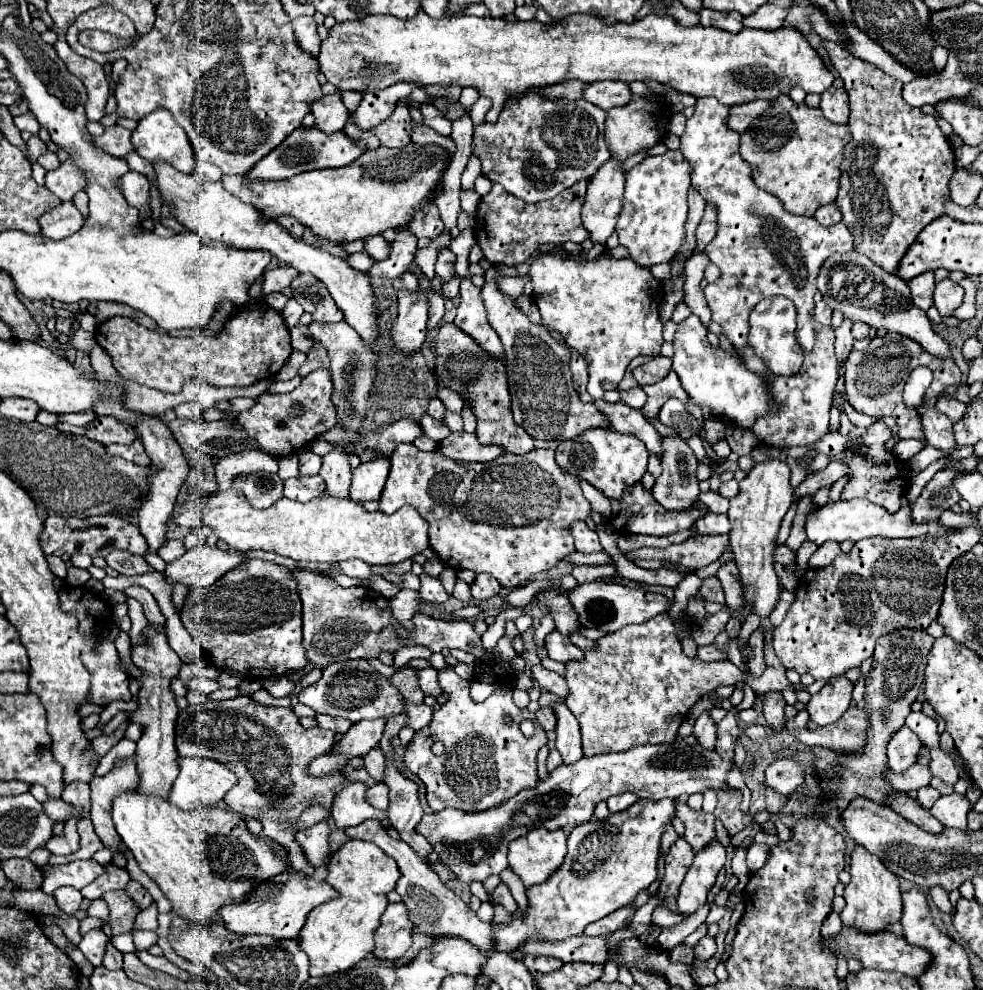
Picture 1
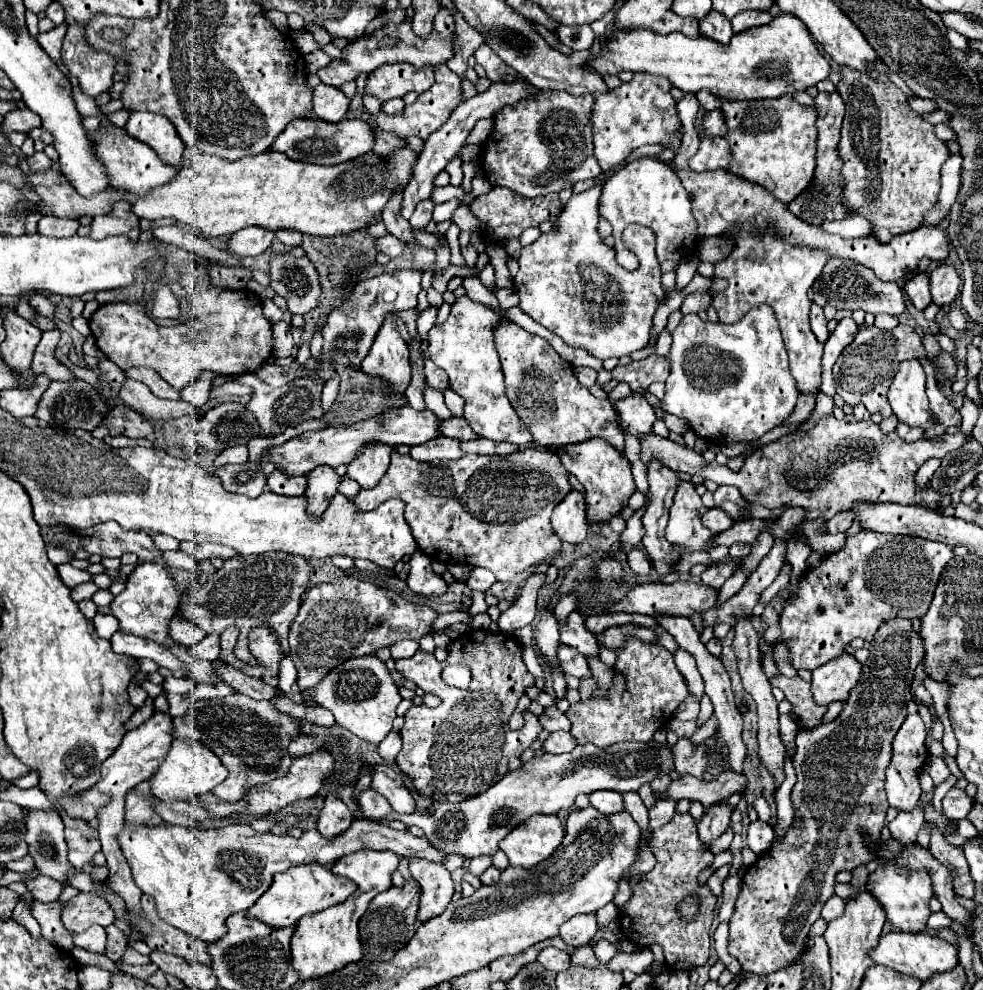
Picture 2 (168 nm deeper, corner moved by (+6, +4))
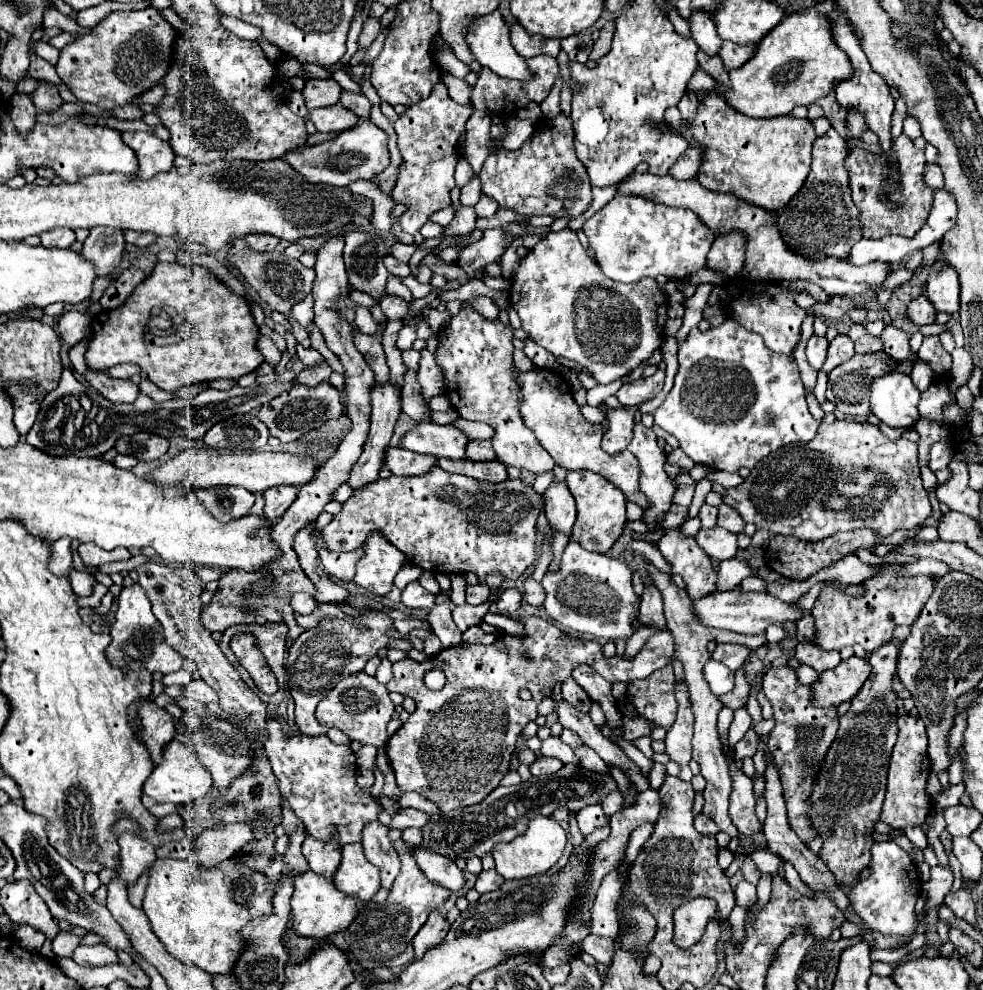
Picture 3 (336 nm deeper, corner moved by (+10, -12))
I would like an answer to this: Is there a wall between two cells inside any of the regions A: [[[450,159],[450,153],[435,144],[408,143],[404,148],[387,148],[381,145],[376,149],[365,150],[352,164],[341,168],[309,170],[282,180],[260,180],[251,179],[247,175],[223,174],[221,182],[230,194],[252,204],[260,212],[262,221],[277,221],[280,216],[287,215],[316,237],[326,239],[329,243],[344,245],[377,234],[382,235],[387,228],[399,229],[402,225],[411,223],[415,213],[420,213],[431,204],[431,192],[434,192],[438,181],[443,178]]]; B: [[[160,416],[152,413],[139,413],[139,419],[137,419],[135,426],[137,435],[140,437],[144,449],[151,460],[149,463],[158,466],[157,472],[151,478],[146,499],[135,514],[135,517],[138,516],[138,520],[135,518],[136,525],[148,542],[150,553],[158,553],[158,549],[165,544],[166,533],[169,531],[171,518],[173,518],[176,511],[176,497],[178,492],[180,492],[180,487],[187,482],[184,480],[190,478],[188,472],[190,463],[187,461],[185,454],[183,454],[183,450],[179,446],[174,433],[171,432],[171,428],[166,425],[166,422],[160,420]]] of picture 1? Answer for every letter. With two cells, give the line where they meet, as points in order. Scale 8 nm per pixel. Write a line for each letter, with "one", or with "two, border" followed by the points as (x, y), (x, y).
A: one
B: one

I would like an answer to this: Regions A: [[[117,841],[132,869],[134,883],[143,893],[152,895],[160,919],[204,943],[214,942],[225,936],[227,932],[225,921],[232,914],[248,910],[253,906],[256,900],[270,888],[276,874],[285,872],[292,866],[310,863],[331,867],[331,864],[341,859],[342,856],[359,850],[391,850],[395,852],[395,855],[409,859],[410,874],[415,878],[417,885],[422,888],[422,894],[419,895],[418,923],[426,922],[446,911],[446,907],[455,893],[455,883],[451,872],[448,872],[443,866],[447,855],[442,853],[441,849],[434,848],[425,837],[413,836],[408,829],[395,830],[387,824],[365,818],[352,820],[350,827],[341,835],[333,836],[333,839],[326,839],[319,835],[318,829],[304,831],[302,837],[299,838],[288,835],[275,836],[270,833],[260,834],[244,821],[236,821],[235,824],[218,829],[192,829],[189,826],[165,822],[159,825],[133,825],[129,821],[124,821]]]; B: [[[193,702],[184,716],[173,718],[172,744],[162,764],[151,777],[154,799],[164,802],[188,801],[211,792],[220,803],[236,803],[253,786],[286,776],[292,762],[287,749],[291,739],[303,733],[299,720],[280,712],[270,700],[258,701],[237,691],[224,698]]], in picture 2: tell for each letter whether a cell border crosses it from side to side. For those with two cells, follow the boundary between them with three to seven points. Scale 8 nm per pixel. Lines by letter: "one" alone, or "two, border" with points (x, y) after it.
A: two, border (409, 859), (411, 857), (418, 857), (442, 863)
B: two, border (173, 740), (192, 739), (202, 743), (219, 759), (228, 774), (211, 792)

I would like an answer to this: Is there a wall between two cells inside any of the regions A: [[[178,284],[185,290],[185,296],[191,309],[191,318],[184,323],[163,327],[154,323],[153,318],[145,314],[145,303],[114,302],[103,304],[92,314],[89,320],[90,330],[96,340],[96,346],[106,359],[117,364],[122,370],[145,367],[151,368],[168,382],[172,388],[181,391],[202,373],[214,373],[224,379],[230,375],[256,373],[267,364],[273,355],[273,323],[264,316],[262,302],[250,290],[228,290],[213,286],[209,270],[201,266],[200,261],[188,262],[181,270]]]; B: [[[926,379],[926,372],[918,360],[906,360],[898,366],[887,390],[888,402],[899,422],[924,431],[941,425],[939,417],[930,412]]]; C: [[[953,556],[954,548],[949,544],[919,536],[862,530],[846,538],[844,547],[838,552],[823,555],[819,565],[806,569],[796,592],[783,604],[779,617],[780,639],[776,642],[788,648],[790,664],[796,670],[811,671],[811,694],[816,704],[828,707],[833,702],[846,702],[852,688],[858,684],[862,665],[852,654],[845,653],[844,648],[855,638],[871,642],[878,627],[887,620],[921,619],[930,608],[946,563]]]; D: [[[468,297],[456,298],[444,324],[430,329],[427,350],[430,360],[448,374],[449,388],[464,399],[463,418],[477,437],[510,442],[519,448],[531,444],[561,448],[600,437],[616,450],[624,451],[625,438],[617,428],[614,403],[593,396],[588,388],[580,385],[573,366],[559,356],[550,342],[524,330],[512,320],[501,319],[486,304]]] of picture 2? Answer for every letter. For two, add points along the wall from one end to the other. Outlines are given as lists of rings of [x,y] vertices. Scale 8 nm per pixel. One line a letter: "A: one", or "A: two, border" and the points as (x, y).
A: one
B: one
C: two, border (845, 653), (827, 661), (810, 670)
D: two, border (501, 319), (492, 329), (492, 338), (504, 378), (504, 392), (526, 425), (532, 443)

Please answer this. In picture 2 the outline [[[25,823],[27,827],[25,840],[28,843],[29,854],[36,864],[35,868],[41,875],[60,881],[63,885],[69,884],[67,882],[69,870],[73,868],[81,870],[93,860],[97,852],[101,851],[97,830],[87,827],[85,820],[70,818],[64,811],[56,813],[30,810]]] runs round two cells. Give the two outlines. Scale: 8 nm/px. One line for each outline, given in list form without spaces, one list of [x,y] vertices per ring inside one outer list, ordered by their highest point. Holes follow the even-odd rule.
[[[30,810],[25,823],[25,840],[35,868],[41,875],[68,885],[67,873],[73,866],[67,858],[65,824],[59,813]]]
[[[59,811],[65,824],[65,840],[68,846],[67,858],[76,870],[84,868],[93,856],[101,851],[101,844],[98,841],[96,829],[87,827],[85,820],[70,818],[64,811]]]

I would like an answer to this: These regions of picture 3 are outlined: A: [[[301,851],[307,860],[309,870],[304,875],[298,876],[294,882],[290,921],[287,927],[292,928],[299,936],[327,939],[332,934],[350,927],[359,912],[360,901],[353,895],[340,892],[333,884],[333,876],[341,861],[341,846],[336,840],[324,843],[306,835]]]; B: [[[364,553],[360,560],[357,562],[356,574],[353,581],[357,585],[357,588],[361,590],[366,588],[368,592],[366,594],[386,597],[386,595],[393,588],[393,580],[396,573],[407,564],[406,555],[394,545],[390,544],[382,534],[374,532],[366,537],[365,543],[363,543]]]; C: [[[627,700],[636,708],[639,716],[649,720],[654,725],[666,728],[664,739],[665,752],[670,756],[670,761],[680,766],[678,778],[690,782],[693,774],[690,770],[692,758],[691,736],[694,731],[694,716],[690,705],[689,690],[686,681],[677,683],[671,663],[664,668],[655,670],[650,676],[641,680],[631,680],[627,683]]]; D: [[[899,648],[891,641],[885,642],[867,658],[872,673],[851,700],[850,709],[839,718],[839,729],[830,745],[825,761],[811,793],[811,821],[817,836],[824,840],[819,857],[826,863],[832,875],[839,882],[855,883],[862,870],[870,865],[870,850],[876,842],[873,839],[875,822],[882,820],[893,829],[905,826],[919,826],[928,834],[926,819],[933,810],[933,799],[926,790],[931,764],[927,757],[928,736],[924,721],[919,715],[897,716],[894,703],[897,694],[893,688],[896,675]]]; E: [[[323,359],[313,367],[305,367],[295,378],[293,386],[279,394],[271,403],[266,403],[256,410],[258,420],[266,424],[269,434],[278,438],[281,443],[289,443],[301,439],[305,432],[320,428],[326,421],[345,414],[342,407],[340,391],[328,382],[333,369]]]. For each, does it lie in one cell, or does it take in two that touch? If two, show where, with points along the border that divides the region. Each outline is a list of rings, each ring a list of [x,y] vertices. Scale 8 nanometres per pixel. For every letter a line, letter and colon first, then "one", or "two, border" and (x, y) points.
A: two, border (309, 870), (321, 875), (332, 879)
B: one
C: two, border (676, 682), (674, 684), (674, 695), (677, 701), (676, 717), (668, 730)
D: two, border (897, 716), (896, 739), (890, 752), (879, 819)
E: two, border (327, 381), (323, 380), (313, 386), (294, 384)

